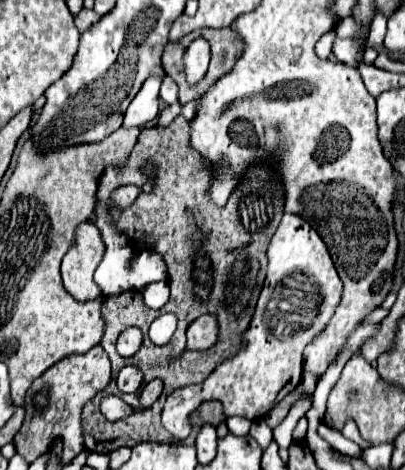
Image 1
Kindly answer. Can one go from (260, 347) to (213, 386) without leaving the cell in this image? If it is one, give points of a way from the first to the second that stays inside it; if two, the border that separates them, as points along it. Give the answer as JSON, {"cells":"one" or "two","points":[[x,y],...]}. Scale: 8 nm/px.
{"cells":"one","points":[[235,365]]}

